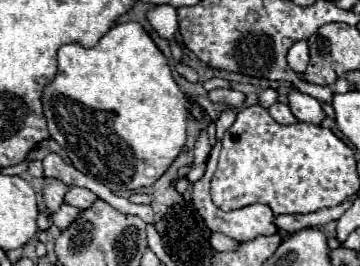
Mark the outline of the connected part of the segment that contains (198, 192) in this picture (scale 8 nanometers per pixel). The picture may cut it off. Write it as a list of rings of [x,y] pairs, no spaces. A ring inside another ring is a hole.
[[[228,108],[228,110],[224,110],[224,112],[220,114],[220,118],[218,118],[218,122],[216,122],[216,144],[214,144],[214,148],[212,148],[212,152],[210,152],[210,158],[208,158],[208,164],[206,164],[206,172],[204,172],[204,176],[202,176],[198,182],[192,184],[192,204],[194,204],[194,208],[198,210],[198,214],[202,216],[204,224],[206,224],[212,232],[226,234],[228,238],[232,238],[232,240],[236,240],[236,242],[246,242],[246,240],[252,240],[252,238],[256,238],[256,236],[260,236],[260,234],[272,234],[272,232],[276,232],[278,228],[276,228],[276,224],[274,224],[274,214],[272,214],[272,210],[270,210],[268,206],[264,206],[264,204],[250,204],[250,206],[238,208],[238,210],[234,210],[234,212],[224,212],[224,210],[220,210],[218,206],[214,206],[212,200],[210,200],[210,178],[212,178],[212,174],[214,174],[214,170],[216,170],[216,160],[218,160],[218,154],[220,154],[220,148],[222,148],[220,140],[222,140],[222,136],[224,136],[224,132],[232,126],[234,120],[236,120],[236,112],[234,112],[232,108]]]

